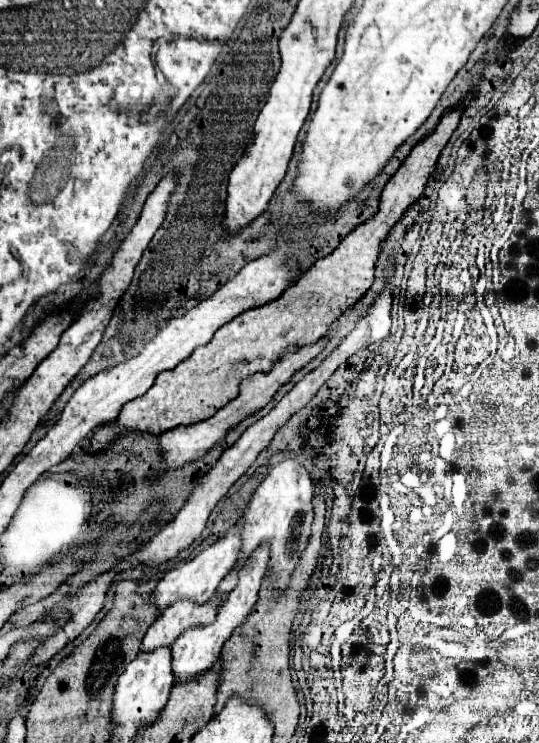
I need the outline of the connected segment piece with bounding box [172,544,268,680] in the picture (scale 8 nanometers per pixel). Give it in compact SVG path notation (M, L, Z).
M260 544L260 548L256 548L256 552L252 552L252 556L246 560L246 564L238 570L238 584L228 594L228 600L220 606L216 620L212 624L206 624L206 626L200 626L200 628L184 630L174 640L174 644L172 644L172 670L174 670L176 680L186 680L186 678L198 676L198 674L206 672L218 660L224 642L230 638L234 628L240 626L246 620L252 606L256 604L260 580L266 574L266 570L268 570L268 544Z

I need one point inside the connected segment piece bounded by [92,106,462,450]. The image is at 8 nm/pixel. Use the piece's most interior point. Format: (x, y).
(254, 341)

